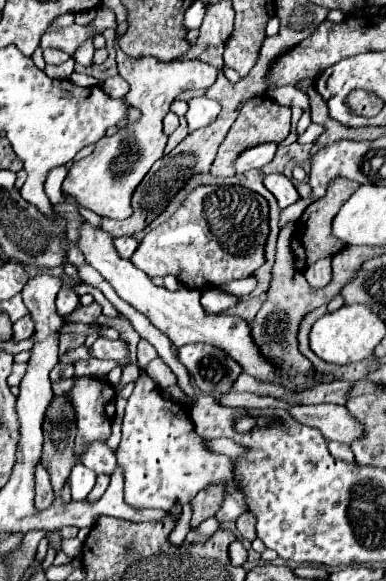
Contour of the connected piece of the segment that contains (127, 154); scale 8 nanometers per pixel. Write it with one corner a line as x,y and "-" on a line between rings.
116,41
116,61
120,76
130,84
130,92
126,94
128,102
132,106
142,110
142,118
126,128
120,128
110,138
102,138
96,142
94,152
74,162
70,168
62,190
72,194
82,206
94,210
100,216
108,216
112,220
124,220
132,214
130,198
136,186
142,182
146,170
162,156
168,136
162,132
162,118
168,114
168,108
172,100
184,92
184,90
206,90
210,88
218,74
224,74
224,66
216,68
202,60
172,60
172,62
160,62
158,58
132,58
126,56

